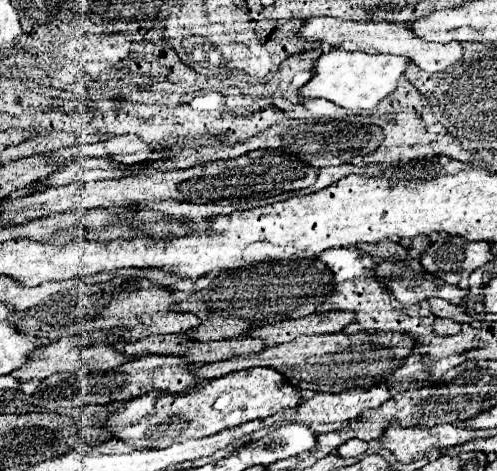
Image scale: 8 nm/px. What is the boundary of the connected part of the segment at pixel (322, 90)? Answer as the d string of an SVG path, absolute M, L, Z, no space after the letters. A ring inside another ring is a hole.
M331 48L329 52L319 56L315 64L315 76L307 86L301 88L301 94L305 98L325 98L349 110L369 110L395 90L391 86L407 70L409 62L411 60L407 56L363 54L363 52L347 52L343 48Z

